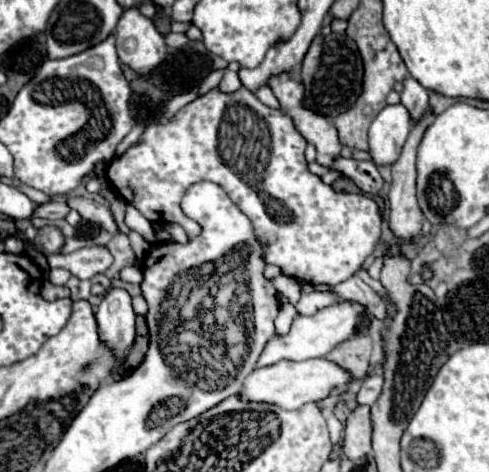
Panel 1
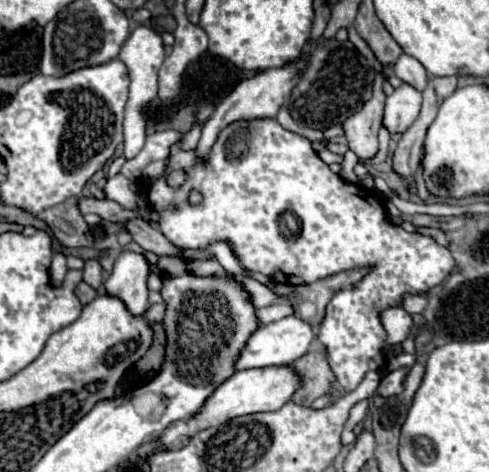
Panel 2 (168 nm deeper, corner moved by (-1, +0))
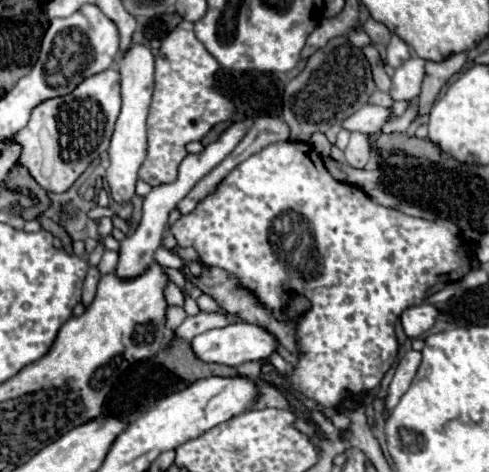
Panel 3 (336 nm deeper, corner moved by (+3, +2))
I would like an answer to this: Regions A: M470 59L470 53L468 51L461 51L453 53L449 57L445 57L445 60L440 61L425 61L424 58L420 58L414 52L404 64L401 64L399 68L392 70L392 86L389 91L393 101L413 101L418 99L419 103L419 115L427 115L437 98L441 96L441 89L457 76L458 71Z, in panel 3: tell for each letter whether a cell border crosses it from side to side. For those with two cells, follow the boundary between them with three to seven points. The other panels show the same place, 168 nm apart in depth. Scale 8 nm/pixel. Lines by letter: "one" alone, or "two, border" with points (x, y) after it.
A: two, border (426, 61), (422, 80), (418, 98)

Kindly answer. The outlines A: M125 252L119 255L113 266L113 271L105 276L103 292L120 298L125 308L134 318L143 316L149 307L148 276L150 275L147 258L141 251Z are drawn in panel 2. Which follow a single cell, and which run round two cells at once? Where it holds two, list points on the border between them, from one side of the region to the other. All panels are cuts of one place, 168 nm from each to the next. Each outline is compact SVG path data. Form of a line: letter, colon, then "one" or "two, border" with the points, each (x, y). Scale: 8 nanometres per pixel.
A: one

